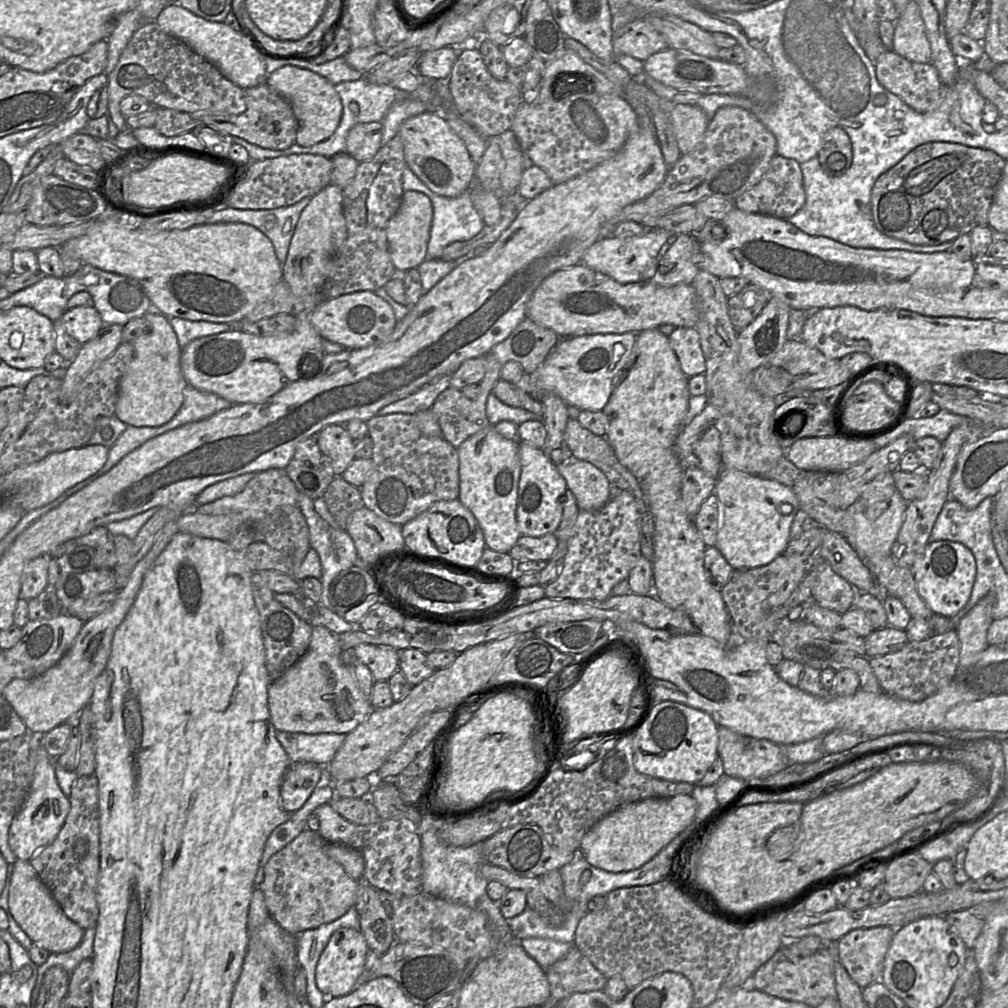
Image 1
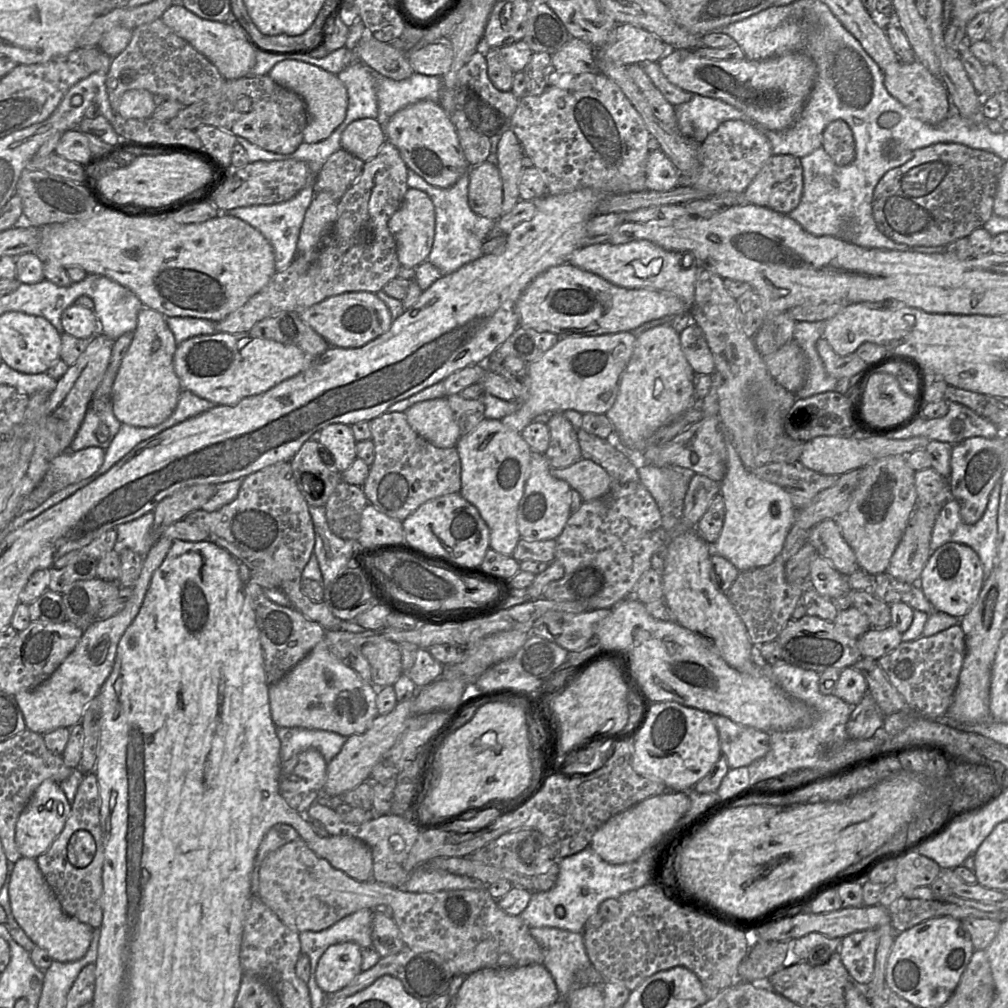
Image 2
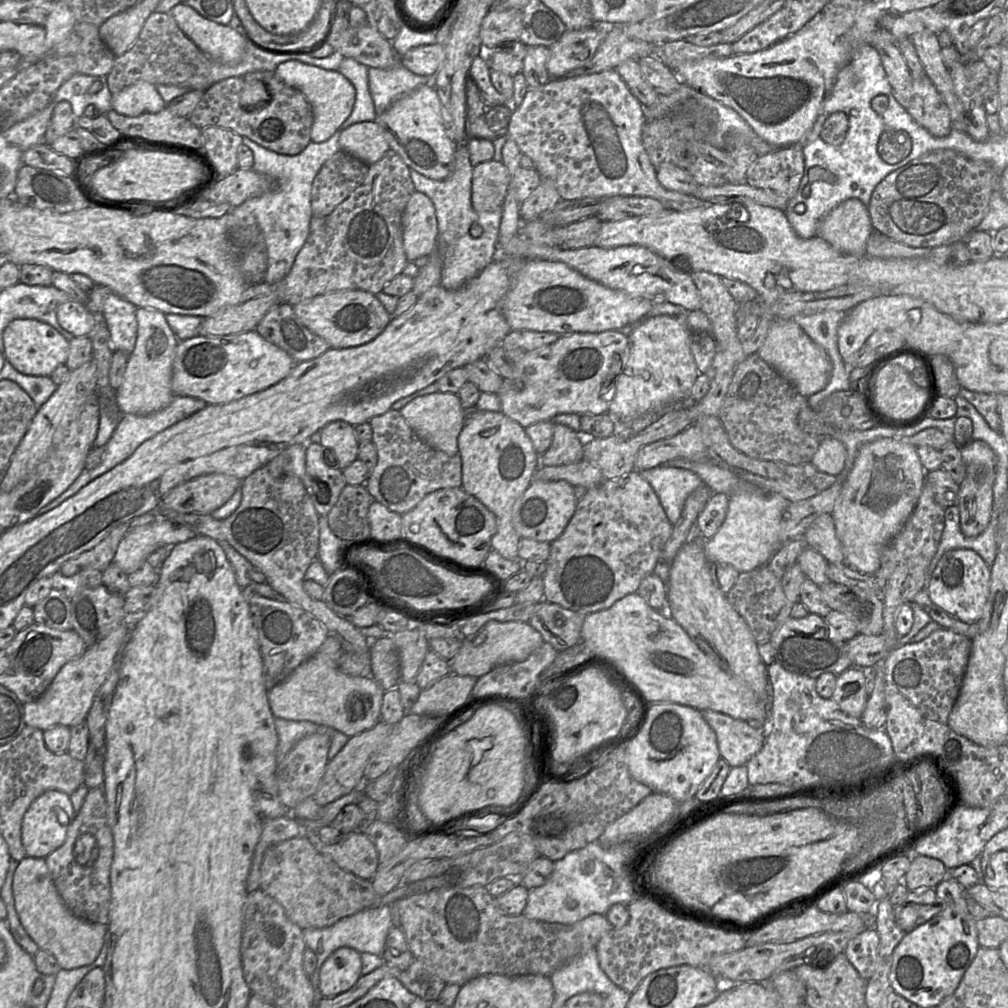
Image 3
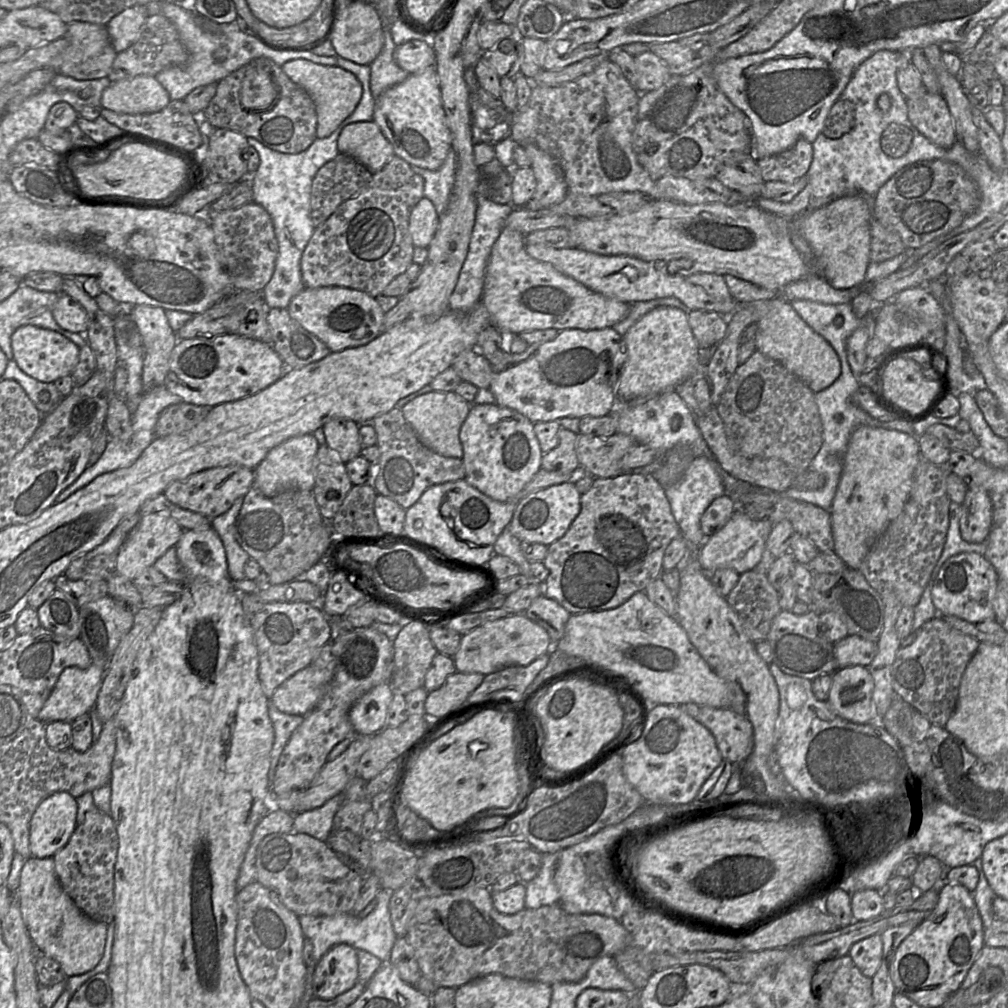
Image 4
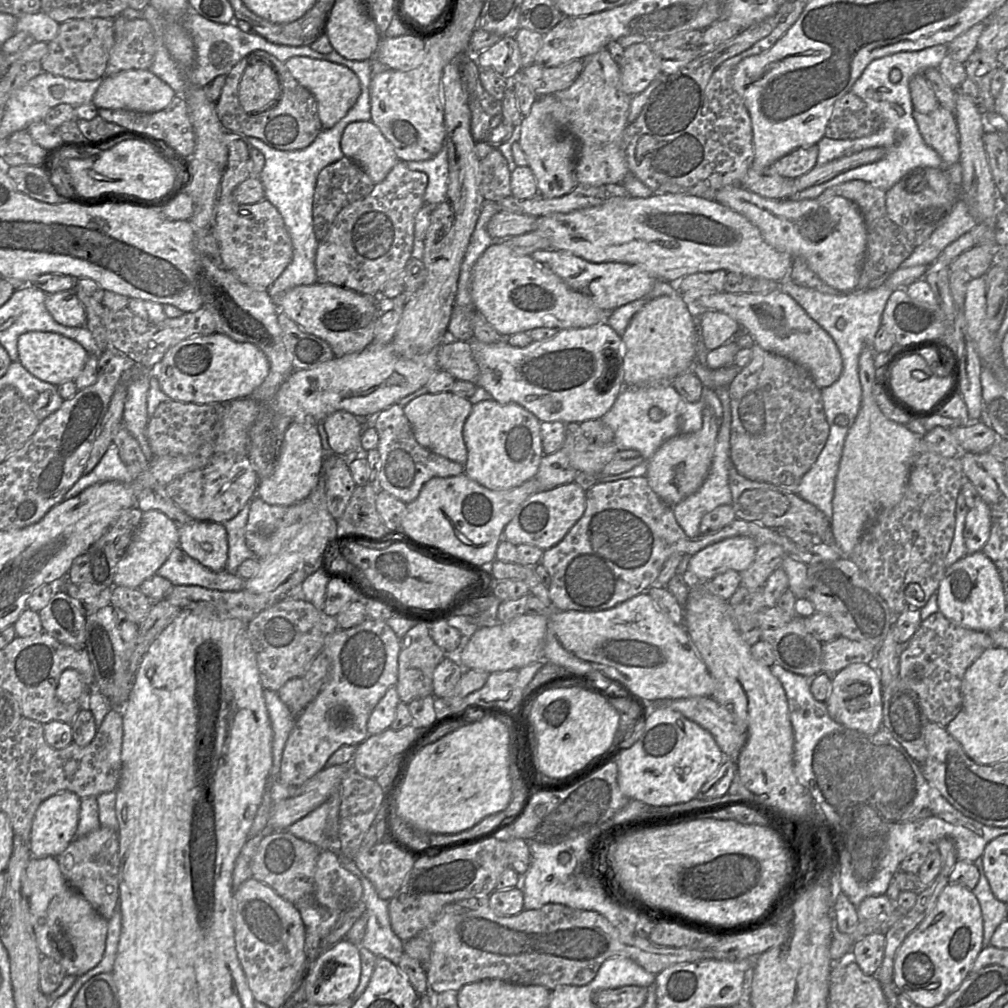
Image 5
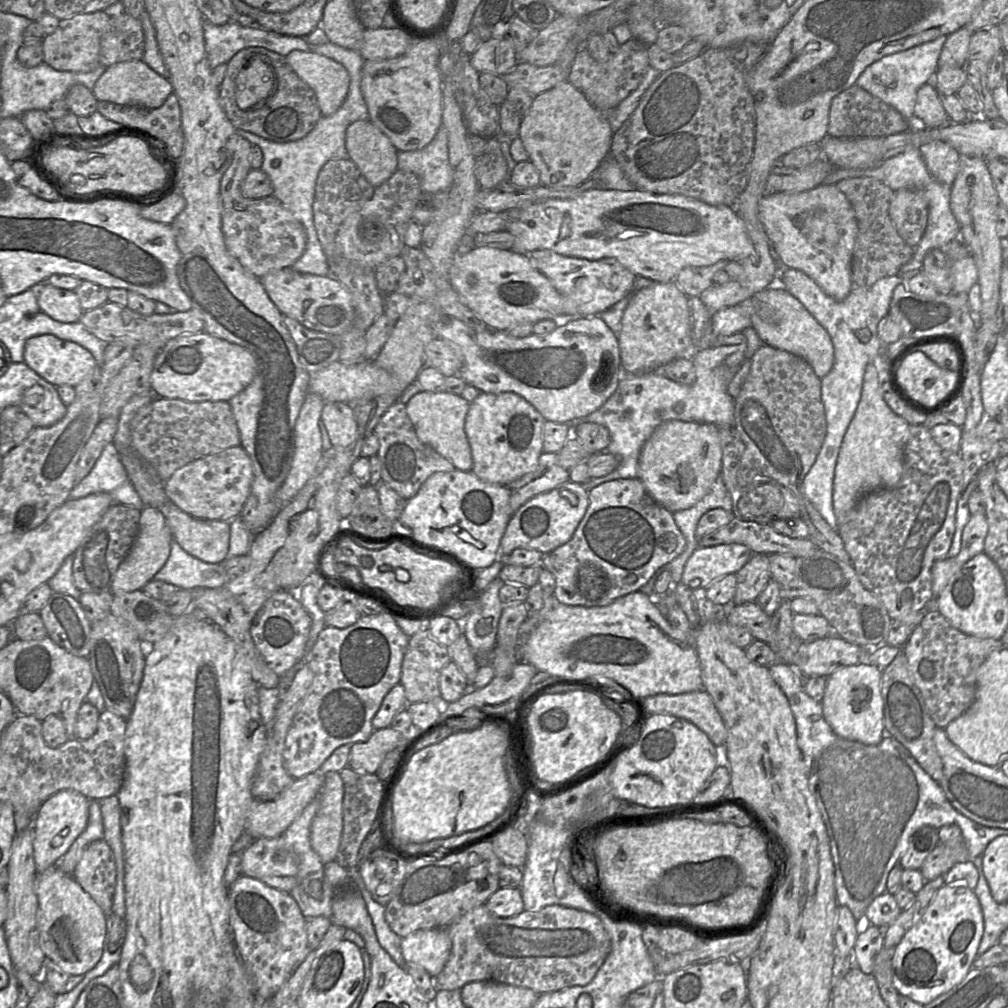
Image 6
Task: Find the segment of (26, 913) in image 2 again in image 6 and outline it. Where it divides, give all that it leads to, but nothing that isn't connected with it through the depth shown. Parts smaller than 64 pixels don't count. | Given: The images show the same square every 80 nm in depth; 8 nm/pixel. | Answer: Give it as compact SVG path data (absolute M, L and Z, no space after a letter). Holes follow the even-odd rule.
M59 865L37 873L35 891L38 898L37 927L43 953L69 975L86 974L102 957L107 932L106 914Z

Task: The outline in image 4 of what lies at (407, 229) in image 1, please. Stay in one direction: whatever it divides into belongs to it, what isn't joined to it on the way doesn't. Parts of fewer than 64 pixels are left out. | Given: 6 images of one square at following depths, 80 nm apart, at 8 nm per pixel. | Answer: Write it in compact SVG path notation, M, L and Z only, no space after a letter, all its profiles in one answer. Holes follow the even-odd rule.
M422 197L412 208L408 229L414 247L427 248L439 225L439 215L430 200Z

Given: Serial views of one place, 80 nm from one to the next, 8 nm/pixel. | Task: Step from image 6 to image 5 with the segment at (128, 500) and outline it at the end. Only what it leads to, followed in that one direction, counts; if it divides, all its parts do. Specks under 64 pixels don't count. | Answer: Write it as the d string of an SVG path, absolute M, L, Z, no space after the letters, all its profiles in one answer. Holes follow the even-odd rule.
M114 442L109 446L97 466L90 473L83 474L69 489L65 495L65 499L79 495L86 488L94 484L110 481L133 482L132 475L121 460L118 447Z

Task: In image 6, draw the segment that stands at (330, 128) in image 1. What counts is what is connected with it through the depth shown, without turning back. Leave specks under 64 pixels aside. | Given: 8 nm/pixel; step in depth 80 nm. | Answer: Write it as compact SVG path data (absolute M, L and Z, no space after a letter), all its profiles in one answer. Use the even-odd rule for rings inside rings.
M295 50L286 59L300 79L314 91L322 116L334 114L348 94L350 75L347 69L314 52Z

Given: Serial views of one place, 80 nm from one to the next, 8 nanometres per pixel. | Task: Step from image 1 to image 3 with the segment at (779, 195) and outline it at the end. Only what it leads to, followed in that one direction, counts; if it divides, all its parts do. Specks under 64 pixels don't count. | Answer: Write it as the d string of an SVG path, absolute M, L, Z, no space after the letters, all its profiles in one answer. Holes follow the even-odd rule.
M798 142L758 156L746 172L746 183L761 189L770 189L790 200L797 194L804 170L803 146Z

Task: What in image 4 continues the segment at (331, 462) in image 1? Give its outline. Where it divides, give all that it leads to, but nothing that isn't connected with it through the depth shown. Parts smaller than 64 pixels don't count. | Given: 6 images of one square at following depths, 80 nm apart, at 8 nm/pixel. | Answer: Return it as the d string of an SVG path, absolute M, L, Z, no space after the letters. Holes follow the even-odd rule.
M342 417L333 418L323 426L326 445L336 451L345 464L361 453L359 427L360 424Z

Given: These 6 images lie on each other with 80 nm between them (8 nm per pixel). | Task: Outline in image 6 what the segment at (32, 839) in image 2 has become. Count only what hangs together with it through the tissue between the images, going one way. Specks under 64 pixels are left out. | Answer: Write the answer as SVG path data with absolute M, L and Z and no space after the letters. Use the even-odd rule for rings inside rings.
M70 789L57 792L42 804L31 825L34 833L33 849L37 873L58 865L77 837L85 830L89 804L90 799Z

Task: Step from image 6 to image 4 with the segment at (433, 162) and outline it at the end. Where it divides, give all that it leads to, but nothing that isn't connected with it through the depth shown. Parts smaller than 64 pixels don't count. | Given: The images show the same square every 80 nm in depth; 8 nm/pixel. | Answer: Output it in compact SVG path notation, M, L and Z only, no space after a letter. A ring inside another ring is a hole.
M452 147L437 170L431 171L417 166L411 166L411 169L424 180L423 197L432 202L439 216L442 215L448 207L455 179L456 158Z

